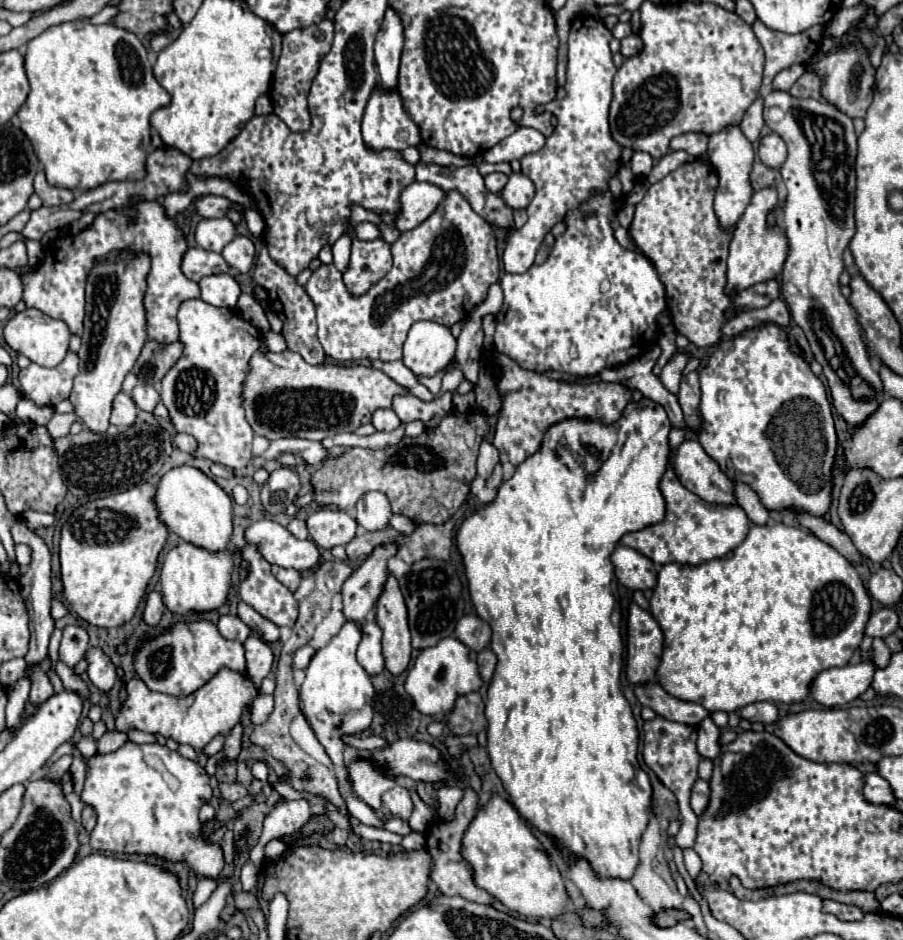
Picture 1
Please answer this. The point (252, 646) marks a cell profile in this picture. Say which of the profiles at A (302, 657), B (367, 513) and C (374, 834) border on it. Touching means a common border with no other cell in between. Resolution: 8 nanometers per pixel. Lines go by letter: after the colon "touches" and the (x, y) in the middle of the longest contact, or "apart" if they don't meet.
A: apart
B: apart
C: apart

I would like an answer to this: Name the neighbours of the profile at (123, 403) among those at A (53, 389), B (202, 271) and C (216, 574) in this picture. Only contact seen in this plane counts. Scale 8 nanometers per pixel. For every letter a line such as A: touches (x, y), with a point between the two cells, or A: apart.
A: apart
B: apart
C: apart

